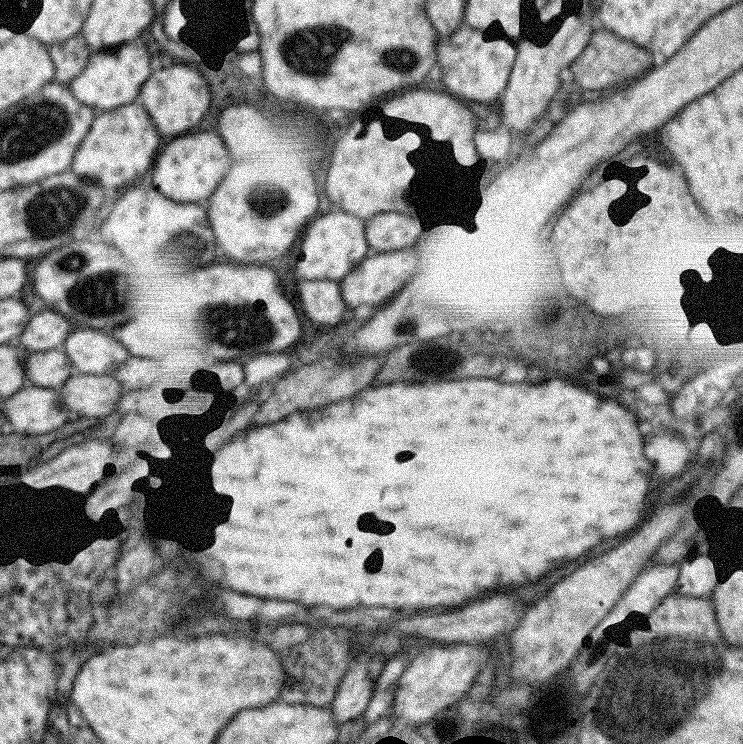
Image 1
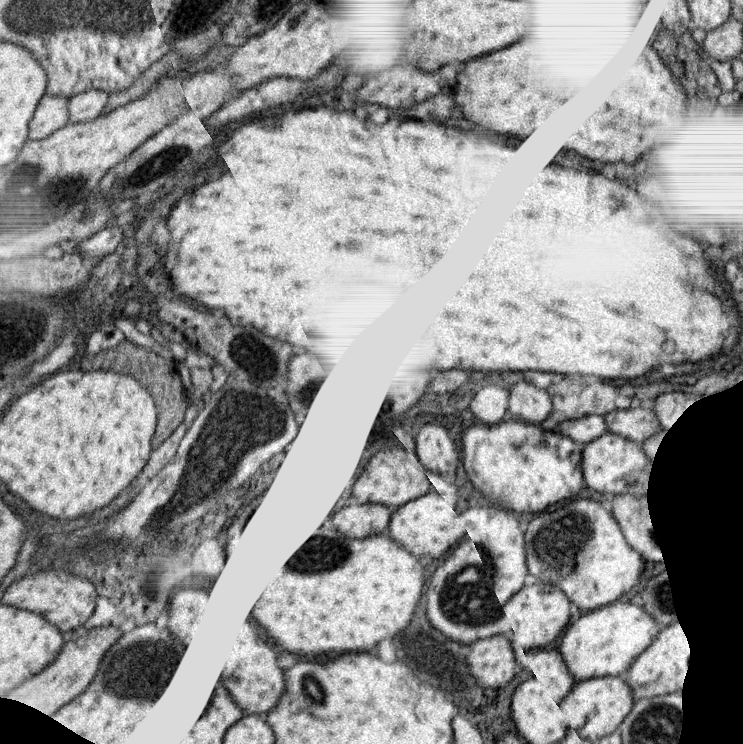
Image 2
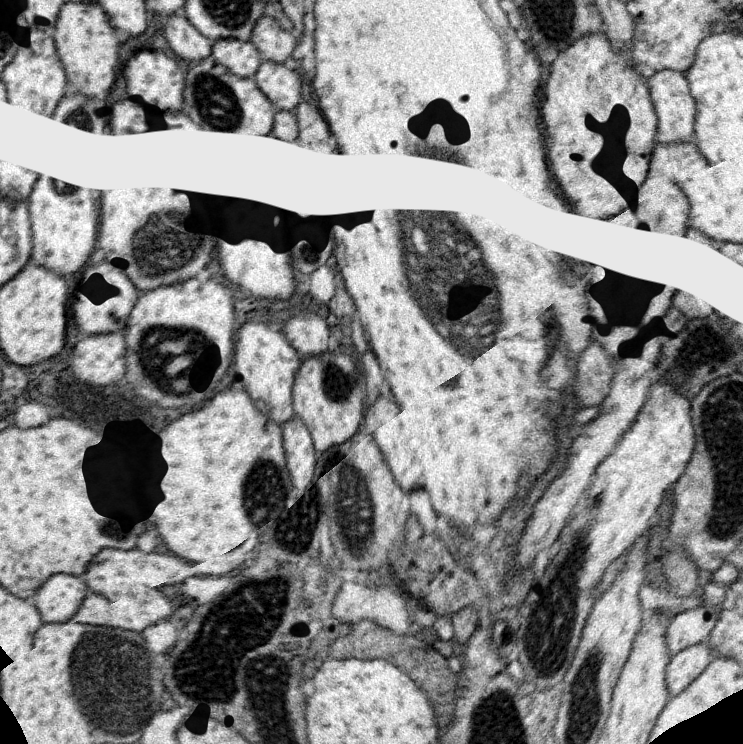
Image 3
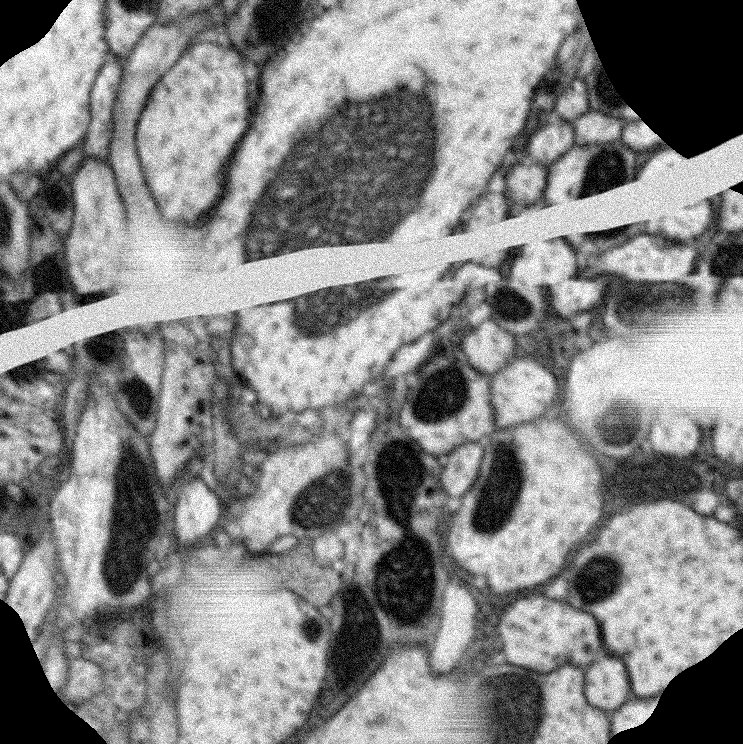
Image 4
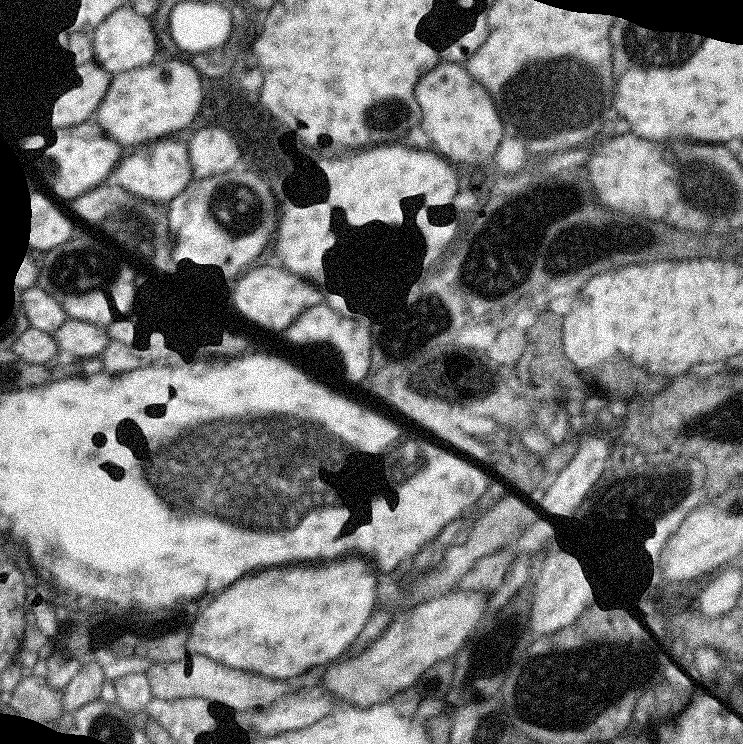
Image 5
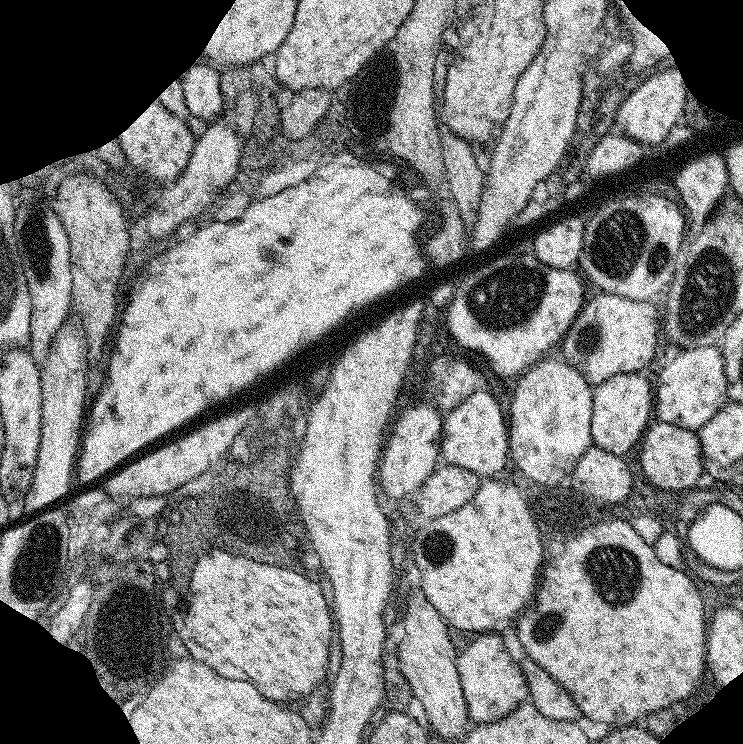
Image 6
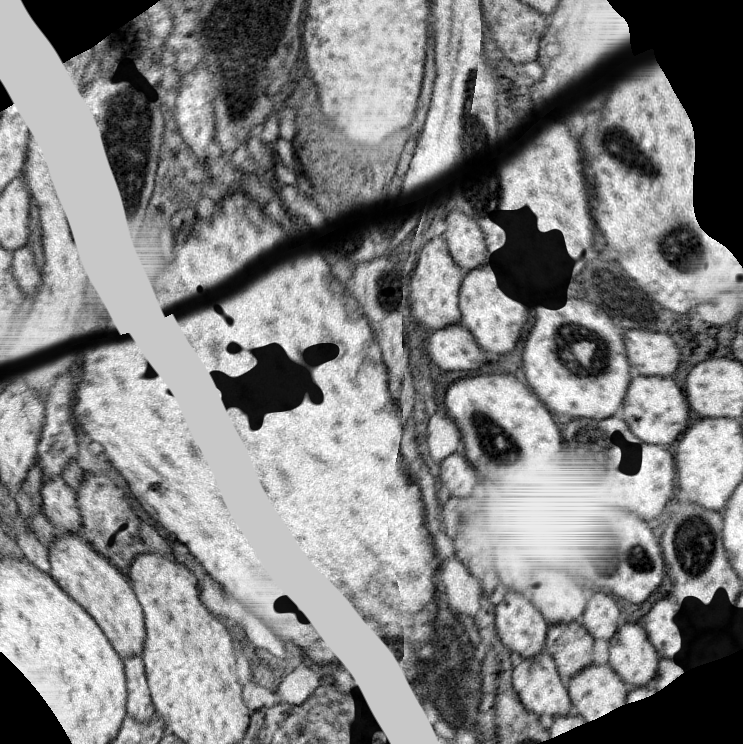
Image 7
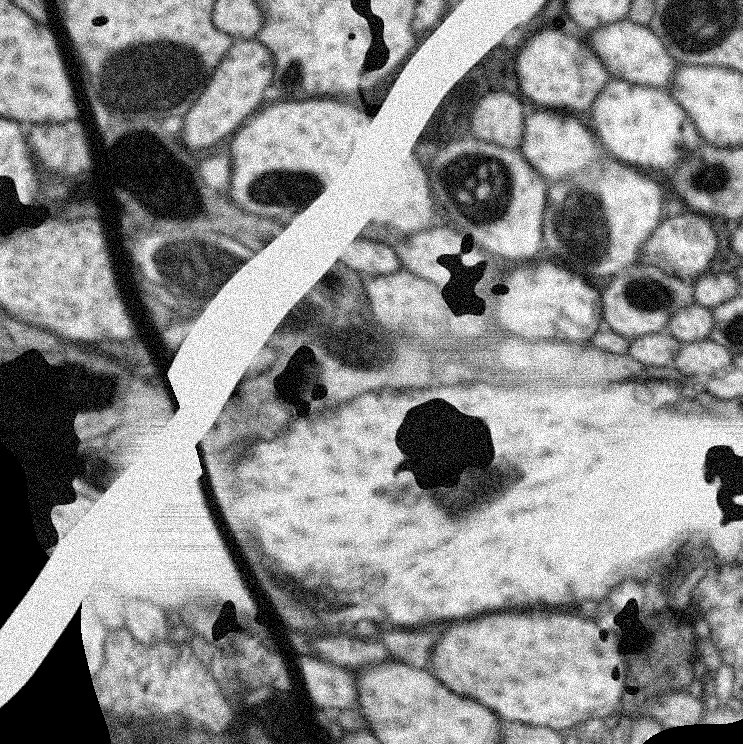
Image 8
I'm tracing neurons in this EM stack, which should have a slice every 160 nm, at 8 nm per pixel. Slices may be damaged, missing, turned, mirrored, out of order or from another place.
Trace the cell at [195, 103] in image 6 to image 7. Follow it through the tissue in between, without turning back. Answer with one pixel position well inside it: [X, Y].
[61, 513]

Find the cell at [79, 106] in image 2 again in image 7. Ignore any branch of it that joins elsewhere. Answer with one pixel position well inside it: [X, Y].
[28, 279]

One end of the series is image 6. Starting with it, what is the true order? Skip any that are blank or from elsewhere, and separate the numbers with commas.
6, 1, 7, 2, 8, 3, 5, 4

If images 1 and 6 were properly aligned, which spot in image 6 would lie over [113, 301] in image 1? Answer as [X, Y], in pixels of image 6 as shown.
[609, 236]

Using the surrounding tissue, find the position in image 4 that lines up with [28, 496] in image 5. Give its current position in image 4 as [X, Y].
[456, 20]

